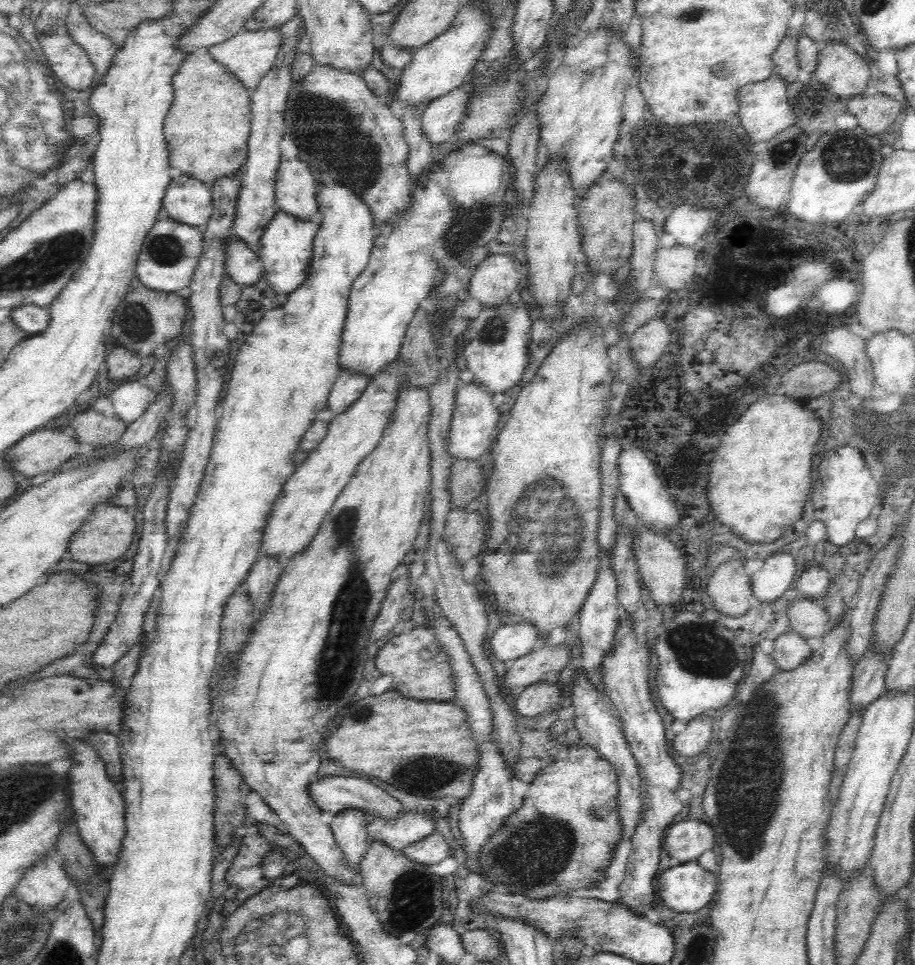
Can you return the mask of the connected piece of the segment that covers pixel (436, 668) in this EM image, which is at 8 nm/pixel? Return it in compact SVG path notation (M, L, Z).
M422 625L414 627L409 634L400 633L384 643L374 656L374 667L380 675L392 675L392 689L404 698L419 701L451 701L454 685L450 677L448 657L439 650L432 629Z

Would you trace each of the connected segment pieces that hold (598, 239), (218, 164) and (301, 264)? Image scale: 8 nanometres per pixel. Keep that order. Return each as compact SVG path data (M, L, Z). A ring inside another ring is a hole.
M602 173L599 179L588 189L588 192L584 195L584 198L575 207L578 213L578 230L580 233L581 252L584 256L584 260L588 263L588 267L592 269L594 276L598 276L603 273L613 281L618 292L613 298L613 304L622 303L622 307L626 307L628 311L631 310L631 306L639 303L643 294L638 294L636 298L633 298L631 294L635 291L633 280L631 280L631 258L633 253L633 223L637 218L634 211L634 195L632 195L632 189L624 181L616 181L610 177L610 173Z
M196 48L183 62L173 78L173 100L164 119L164 139L169 153L170 168L180 170L208 187L220 179L239 175L247 161L247 142L251 133L251 98L232 73L228 73L212 59L206 48Z
M278 210L264 229L256 250L262 261L263 278L274 293L288 296L304 284L313 259L313 240L318 225L312 221L296 219Z

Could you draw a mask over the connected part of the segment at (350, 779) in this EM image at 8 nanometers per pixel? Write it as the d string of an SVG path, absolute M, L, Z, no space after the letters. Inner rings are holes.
M346 774L346 776L317 780L310 785L311 798L320 807L320 810L326 810L326 812L332 812L332 814L340 814L348 809L358 809L364 812L368 820L388 819L393 821L410 811L401 802L398 802L396 798L384 794L378 786L374 786L374 784L366 782L366 780L360 780L360 778L362 777Z

